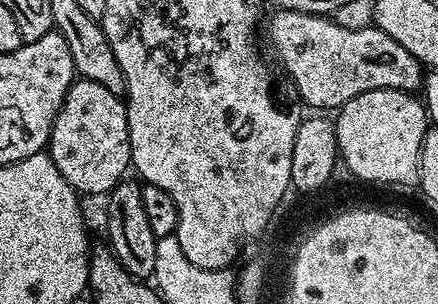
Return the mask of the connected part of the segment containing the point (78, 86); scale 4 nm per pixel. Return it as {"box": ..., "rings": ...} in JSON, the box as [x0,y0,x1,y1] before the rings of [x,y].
{"box":[47,78,131,196],"rings":[[[78,78],[69,86],[67,97],[55,117],[53,128],[49,134],[47,153],[51,157],[51,161],[55,161],[55,169],[59,169],[59,173],[63,173],[63,177],[73,186],[74,191],[82,196],[108,196],[109,192],[126,178],[125,170],[128,172],[131,167],[129,126],[122,96],[103,89],[103,85],[95,85],[95,81]]]}

